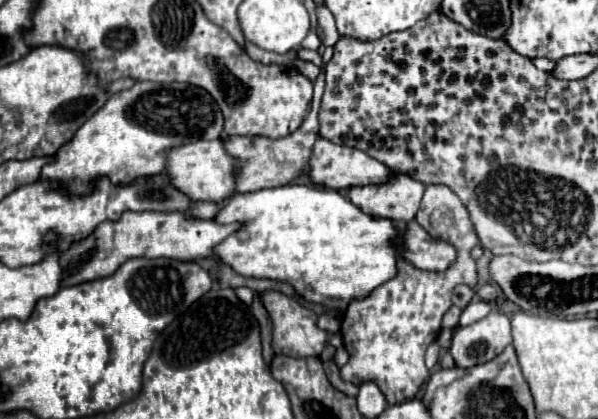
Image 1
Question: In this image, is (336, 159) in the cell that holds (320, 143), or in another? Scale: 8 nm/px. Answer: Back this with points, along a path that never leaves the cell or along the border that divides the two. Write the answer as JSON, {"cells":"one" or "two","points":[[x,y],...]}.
{"cells":"one","points":[[328,149]]}

